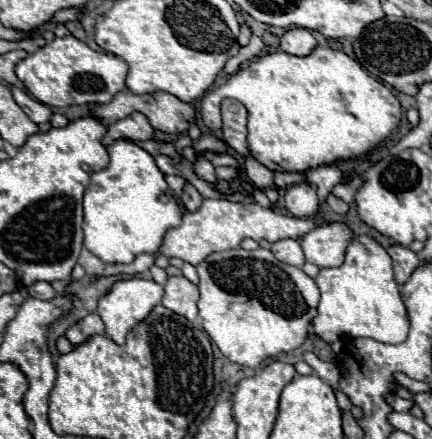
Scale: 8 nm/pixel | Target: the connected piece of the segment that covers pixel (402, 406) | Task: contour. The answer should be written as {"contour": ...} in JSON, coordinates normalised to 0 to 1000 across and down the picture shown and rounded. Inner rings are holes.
{"contour":[[[889,902],[889,911],[917,934],[917,938],[944,938],[949,929],[954,929],[954,911],[931,911],[931,907],[921,907],[921,902]]]}

